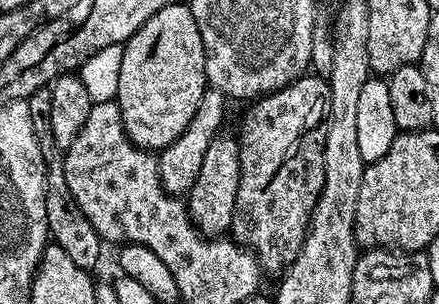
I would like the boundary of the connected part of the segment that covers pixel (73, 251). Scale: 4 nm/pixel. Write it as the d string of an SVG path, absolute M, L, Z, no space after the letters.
M41 87L26 100L28 110L32 112L32 129L36 133L36 141L40 145L40 153L44 157L46 166L46 192L44 193L46 230L49 238L56 245L60 245L64 253L68 253L68 257L75 265L80 265L80 269L85 271L93 272L94 266L102 259L104 241L96 233L96 229L92 229L80 205L76 205L76 197L72 197L72 189L68 189L68 177L64 177L64 151L57 147L52 133L52 99L51 88Z

